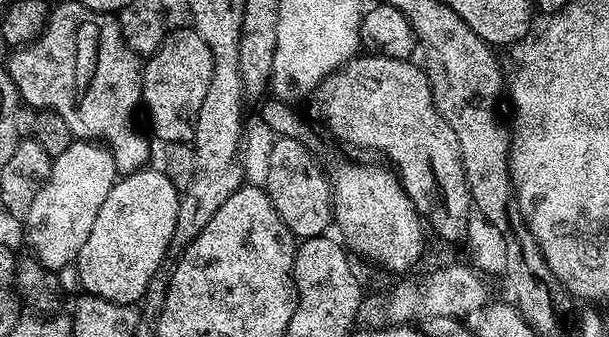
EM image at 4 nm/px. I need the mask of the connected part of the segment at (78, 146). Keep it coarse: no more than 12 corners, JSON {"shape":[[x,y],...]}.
{"shape":[[73,140],[26,215],[31,253],[75,263],[118,171]]}

